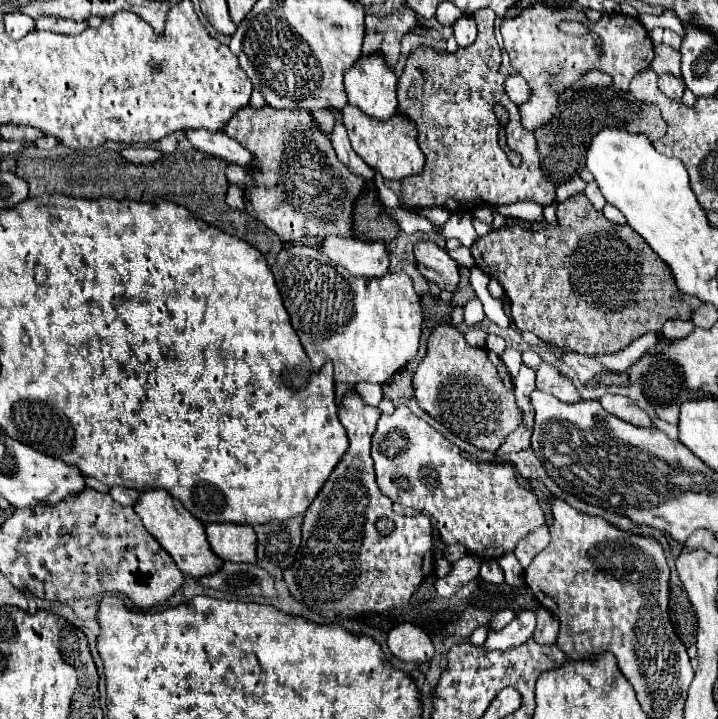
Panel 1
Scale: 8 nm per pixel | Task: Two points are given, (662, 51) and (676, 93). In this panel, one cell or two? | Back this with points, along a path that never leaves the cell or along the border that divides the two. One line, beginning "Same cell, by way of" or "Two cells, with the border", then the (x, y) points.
Two cells, with the border (658, 77), (660, 75), (670, 74), (681, 78)

